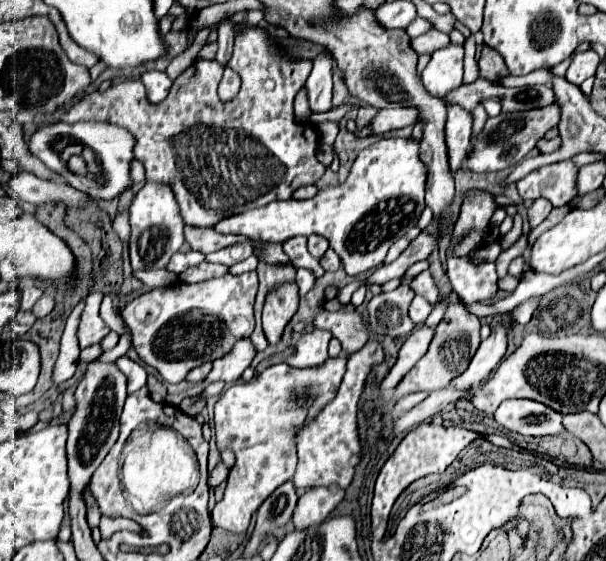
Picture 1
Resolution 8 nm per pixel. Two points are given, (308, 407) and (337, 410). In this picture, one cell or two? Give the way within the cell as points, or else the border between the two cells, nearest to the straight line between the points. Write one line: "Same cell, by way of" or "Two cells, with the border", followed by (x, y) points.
Two cells, with the border (292, 480), (298, 464), (297, 434), (304, 425), (315, 419), (316, 415), (336, 397), (347, 369), (348, 355)

